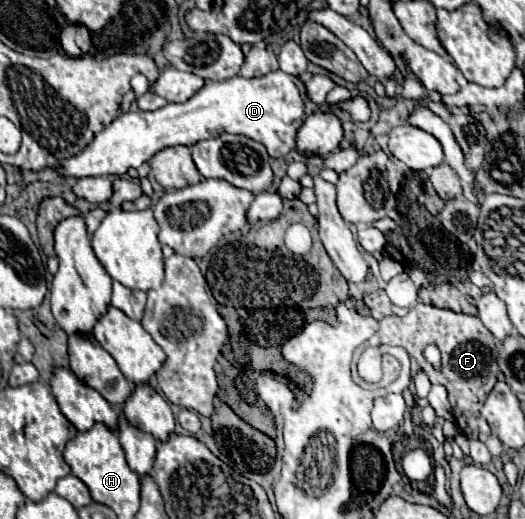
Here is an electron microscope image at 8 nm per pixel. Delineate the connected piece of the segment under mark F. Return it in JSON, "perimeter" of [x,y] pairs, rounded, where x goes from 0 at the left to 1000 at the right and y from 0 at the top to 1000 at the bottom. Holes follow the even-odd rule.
{"perimeter":[[[794,584],[768,611],[741,607],[741,611],[726,615],[718,645],[730,665],[760,665],[760,669],[775,672],[775,680],[794,692],[798,707],[817,719],[821,738],[836,738],[836,742],[851,746],[859,792],[863,792],[867,815],[874,819],[882,838],[909,842],[912,850],[928,850],[935,830],[931,830],[928,811],[912,800],[912,788],[947,734],[947,719],[950,719],[947,676],[950,672],[947,672],[939,642],[916,622],[912,611]],[[813,665],[836,669],[840,711],[829,711],[825,703],[817,703],[810,696],[806,672]]]}

